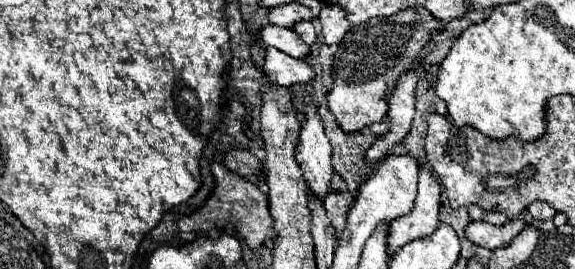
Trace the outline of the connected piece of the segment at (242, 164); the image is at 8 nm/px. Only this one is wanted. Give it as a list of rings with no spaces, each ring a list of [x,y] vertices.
[[[240,149],[228,153],[228,155],[224,157],[224,165],[226,165],[232,173],[238,173],[238,175],[242,175],[242,177],[246,177],[246,179],[258,177],[258,175],[262,175],[262,171],[264,171],[264,163],[262,163],[256,155],[252,155],[250,151],[240,151]]]

